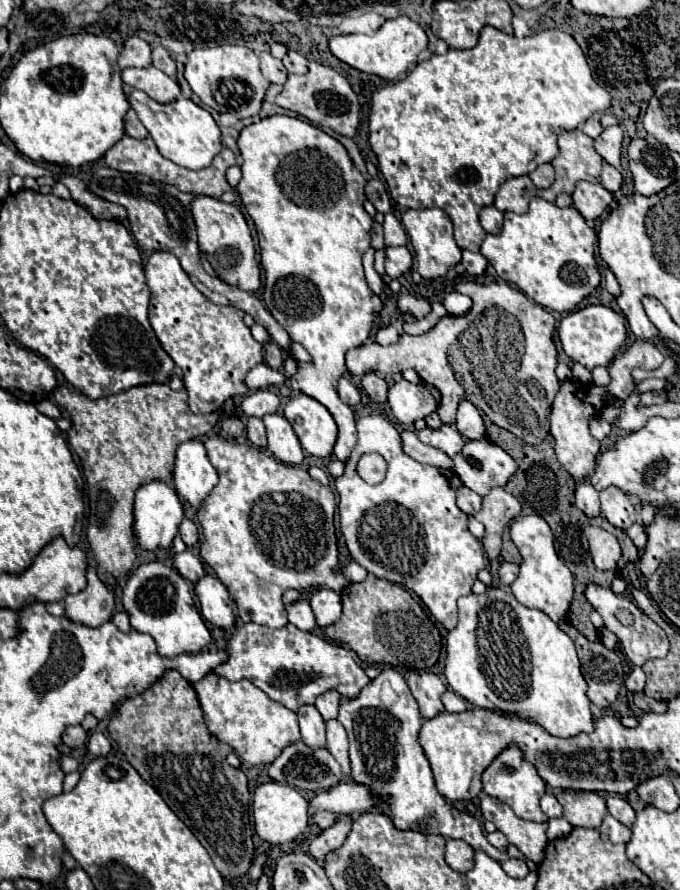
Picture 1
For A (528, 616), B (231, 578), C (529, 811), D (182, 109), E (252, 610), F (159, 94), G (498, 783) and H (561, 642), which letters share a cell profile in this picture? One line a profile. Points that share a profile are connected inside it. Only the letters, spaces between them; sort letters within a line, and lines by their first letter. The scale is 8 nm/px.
A H
B E
C G
D
F

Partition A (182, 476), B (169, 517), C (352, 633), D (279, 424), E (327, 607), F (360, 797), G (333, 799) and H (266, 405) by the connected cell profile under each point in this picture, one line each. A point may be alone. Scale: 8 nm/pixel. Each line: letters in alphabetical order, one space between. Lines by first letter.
A
B
C
D
E
F G
H

